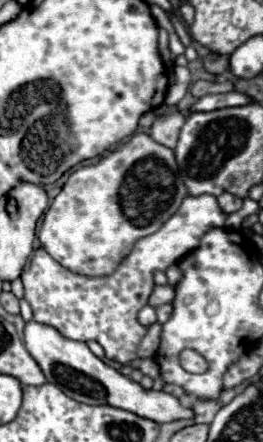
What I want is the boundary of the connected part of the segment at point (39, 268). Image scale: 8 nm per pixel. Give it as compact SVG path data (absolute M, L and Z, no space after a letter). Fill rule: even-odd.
M186 196L176 214L158 232L140 238L134 244L132 252L120 262L116 272L100 278L74 274L72 270L58 264L44 248L38 248L34 252L30 268L22 272L22 282L26 290L24 298L32 306L34 320L54 326L66 338L100 342L106 358L110 360L116 360L120 364L132 362L136 358L138 344L146 334L146 326L142 326L136 316L140 308L148 304L148 298L154 290L154 272L166 270L182 256L198 248L200 238L216 224L224 226L226 218L228 214L222 212L214 196Z

